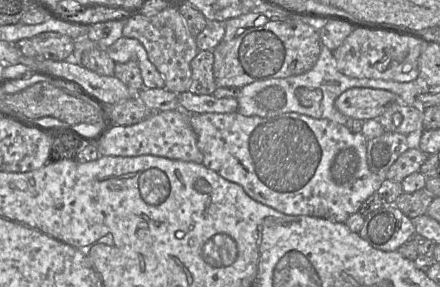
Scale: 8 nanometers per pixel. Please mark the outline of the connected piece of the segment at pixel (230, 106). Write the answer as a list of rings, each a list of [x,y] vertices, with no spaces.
[[[190,91],[178,95],[179,108],[188,114],[234,113],[238,109],[237,98],[218,99],[214,95],[195,95]]]

